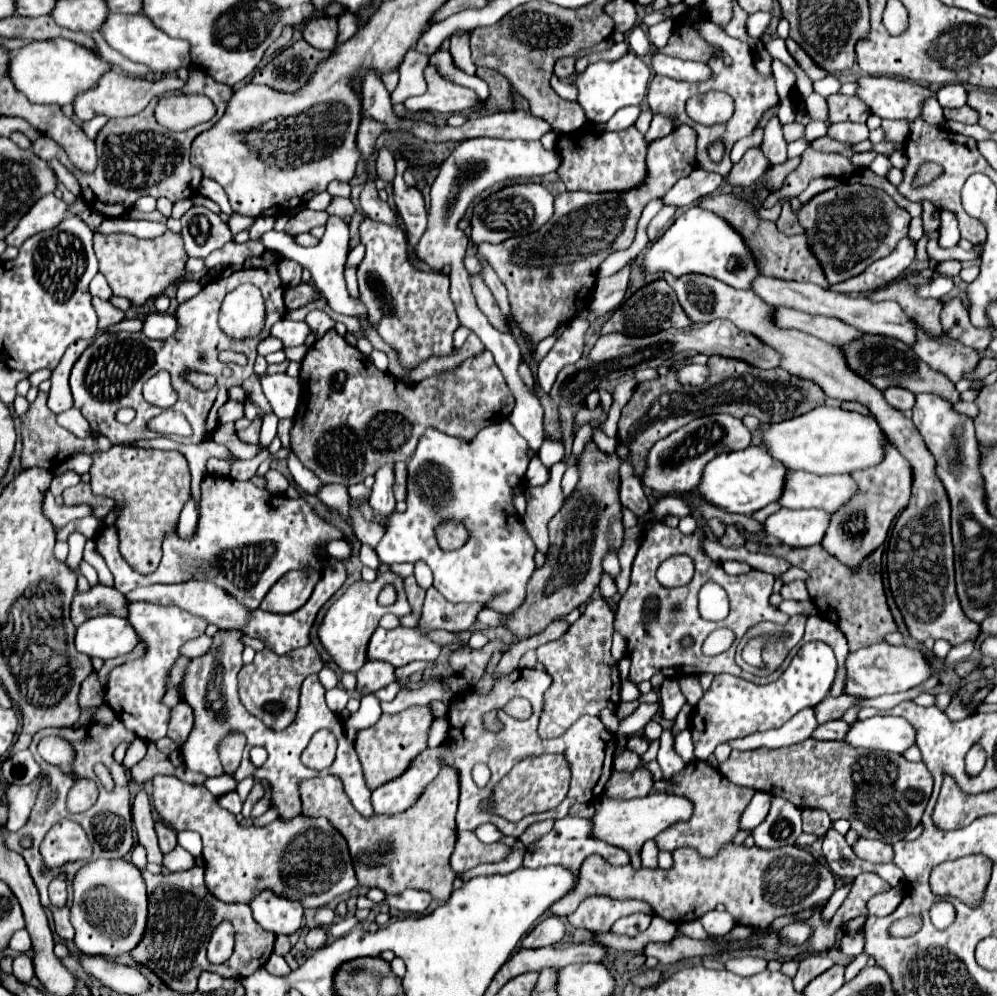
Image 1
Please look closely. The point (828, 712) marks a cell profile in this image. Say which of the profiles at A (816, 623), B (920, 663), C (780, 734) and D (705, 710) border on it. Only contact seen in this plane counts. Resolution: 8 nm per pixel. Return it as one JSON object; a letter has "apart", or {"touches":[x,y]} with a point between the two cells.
{"A":{"touches":[835,696]},"B":{"touches":[850,695]},"C":{"touches":[815,716]},"D":{"touches":[820,701]}}

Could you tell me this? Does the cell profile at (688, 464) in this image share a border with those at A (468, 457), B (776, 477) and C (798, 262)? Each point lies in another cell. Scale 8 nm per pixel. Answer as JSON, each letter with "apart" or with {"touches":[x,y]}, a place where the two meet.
{"A":"apart","B":{"touches":[715,458]},"C":"apart"}

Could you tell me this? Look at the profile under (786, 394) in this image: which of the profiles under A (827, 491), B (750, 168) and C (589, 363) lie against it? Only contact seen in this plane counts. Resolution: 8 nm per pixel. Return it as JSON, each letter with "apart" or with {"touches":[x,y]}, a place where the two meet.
{"A":"apart","B":"apart","C":{"touches":[744,362]}}

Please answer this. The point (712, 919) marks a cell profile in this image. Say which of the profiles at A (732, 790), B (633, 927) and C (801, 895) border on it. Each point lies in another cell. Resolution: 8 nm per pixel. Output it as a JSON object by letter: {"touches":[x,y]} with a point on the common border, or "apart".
{"A":"apart","B":"apart","C":{"touches":[731,916]}}

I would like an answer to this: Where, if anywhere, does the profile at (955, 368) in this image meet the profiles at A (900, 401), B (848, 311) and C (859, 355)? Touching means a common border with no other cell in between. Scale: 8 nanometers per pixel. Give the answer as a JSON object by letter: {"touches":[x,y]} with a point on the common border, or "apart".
{"A":"apart","B":{"touches":[916,337]},"C":{"touches":[931,367]}}

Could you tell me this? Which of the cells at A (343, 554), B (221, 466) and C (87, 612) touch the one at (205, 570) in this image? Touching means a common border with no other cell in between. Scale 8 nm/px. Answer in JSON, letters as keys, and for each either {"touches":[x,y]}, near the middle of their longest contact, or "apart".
{"A":{"touches":[329,540]},"B":{"touches":[217,475]},"C":{"touches":[118,590]}}

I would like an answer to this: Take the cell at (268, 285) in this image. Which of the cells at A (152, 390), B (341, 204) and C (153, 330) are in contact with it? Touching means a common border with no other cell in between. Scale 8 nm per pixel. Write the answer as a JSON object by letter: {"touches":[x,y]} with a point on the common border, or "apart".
{"A":{"touches":[146,381]},"B":"apart","C":{"touches":[164,339]}}

